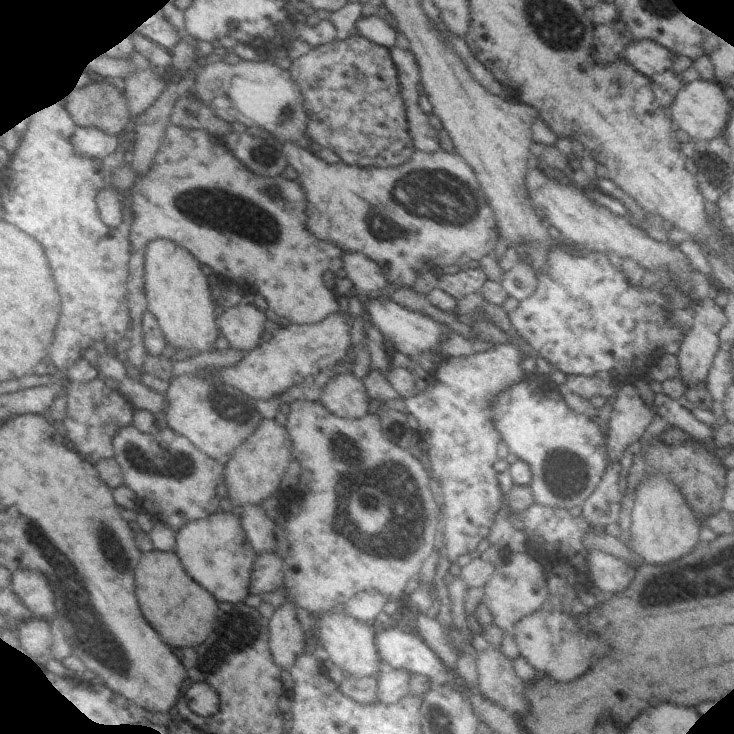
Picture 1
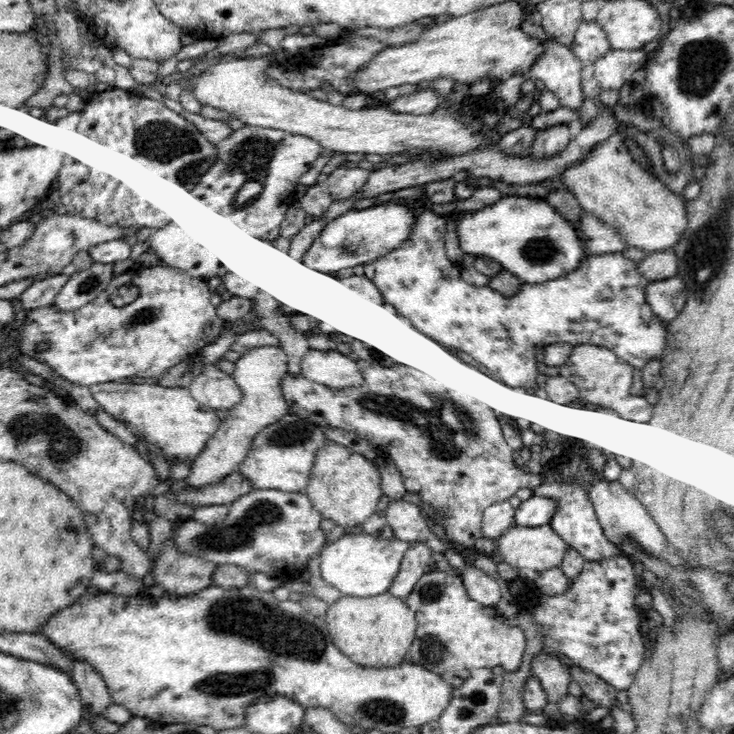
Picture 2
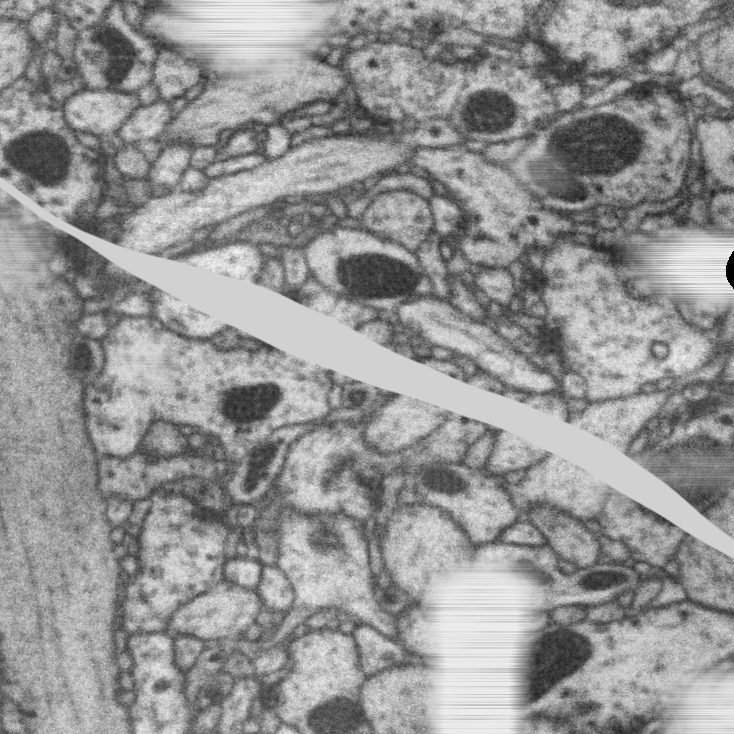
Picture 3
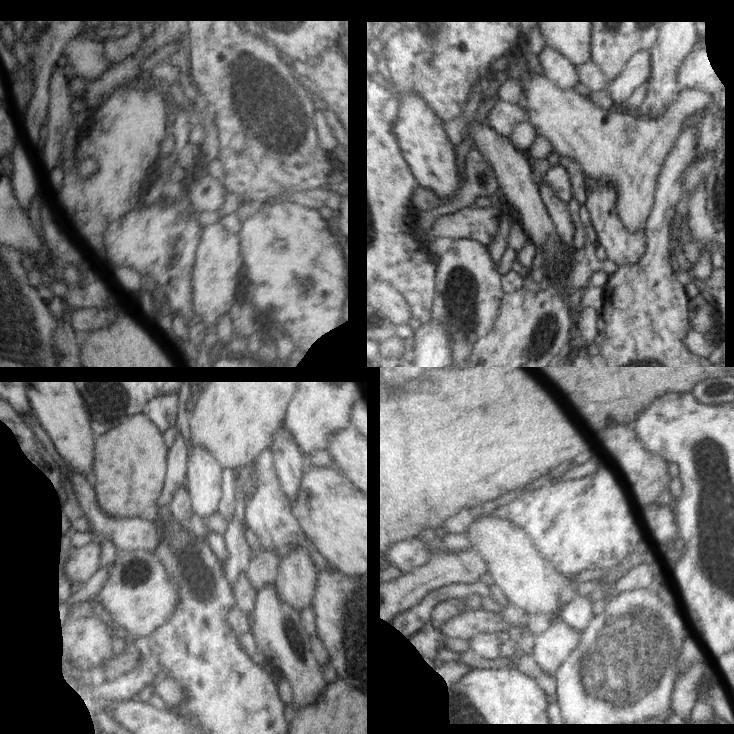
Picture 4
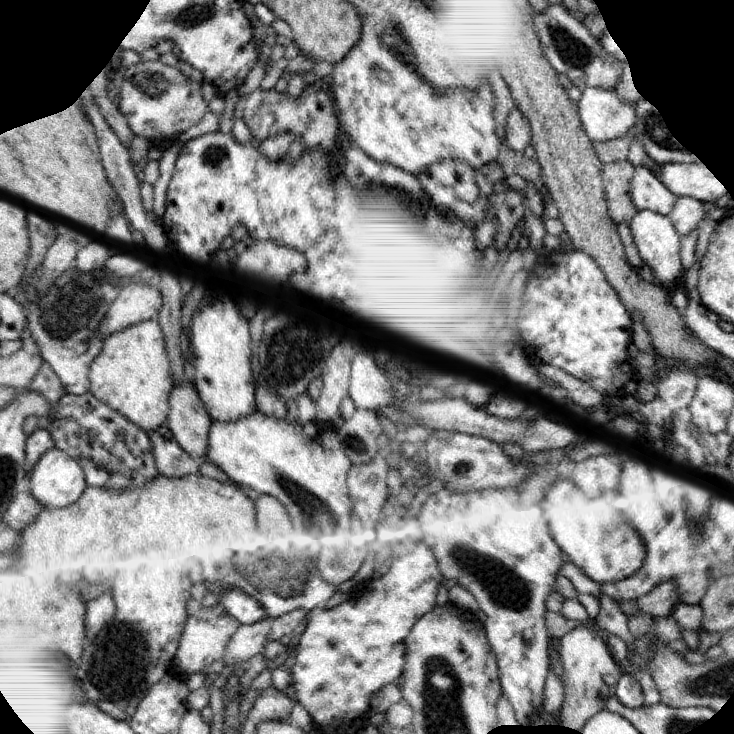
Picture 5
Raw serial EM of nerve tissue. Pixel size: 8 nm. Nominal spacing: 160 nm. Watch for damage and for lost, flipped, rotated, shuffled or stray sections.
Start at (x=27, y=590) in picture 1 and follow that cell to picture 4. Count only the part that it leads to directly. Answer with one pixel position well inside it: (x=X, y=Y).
(x=138, y=596)

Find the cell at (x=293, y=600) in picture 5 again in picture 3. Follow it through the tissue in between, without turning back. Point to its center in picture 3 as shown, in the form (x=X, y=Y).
(x=328, y=566)

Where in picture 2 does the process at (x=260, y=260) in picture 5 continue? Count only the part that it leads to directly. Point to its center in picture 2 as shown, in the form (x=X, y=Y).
(x=97, y=344)

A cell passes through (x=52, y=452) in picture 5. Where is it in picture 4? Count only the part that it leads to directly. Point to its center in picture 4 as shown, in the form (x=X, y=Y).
(x=203, y=478)

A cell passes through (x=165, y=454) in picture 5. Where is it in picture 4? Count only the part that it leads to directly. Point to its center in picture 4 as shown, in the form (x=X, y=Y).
(x=289, y=461)

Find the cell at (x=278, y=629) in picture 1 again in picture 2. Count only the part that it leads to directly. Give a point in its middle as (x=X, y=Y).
(x=485, y=591)

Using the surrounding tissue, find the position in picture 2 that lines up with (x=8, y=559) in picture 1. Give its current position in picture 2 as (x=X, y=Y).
(x=235, y=721)

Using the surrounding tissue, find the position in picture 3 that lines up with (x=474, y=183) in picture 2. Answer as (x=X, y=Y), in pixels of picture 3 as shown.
(x=278, y=218)

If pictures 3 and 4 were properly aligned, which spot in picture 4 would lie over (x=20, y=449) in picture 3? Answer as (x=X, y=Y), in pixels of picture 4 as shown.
(x=617, y=370)

